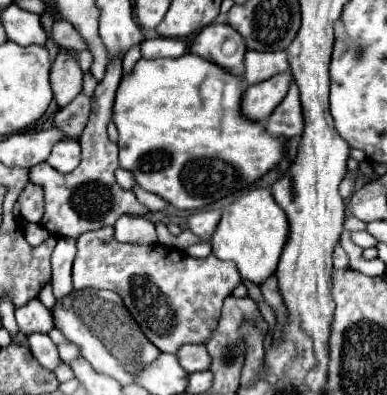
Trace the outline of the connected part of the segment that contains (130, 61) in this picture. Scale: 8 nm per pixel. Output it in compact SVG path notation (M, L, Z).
M139 45L137 47L131 47L125 57L123 57L123 73L131 73L133 65L141 59L141 51L139 51Z

